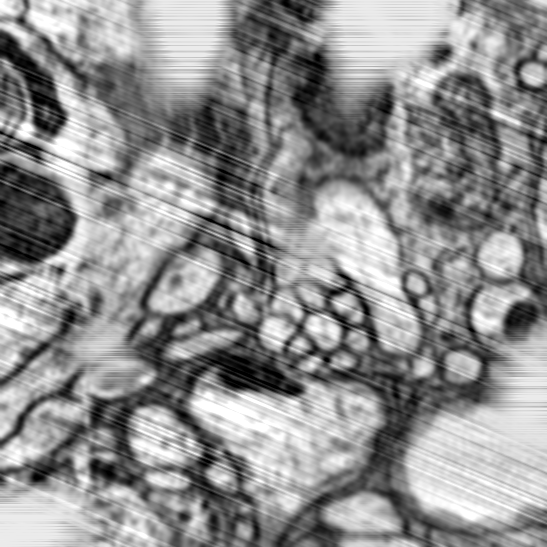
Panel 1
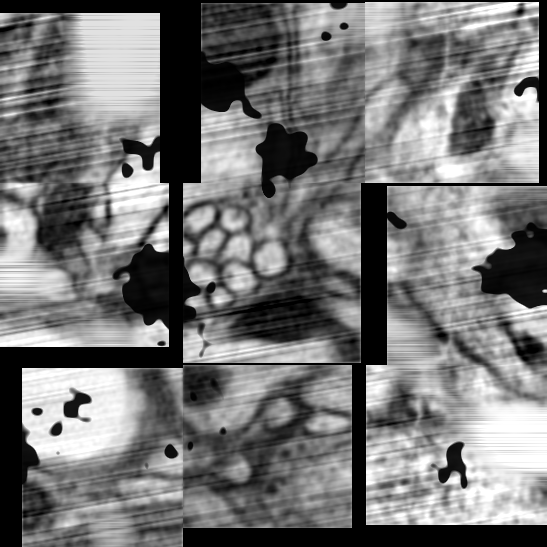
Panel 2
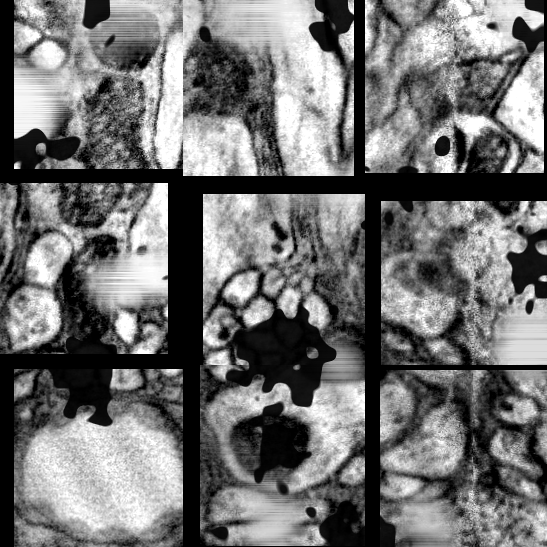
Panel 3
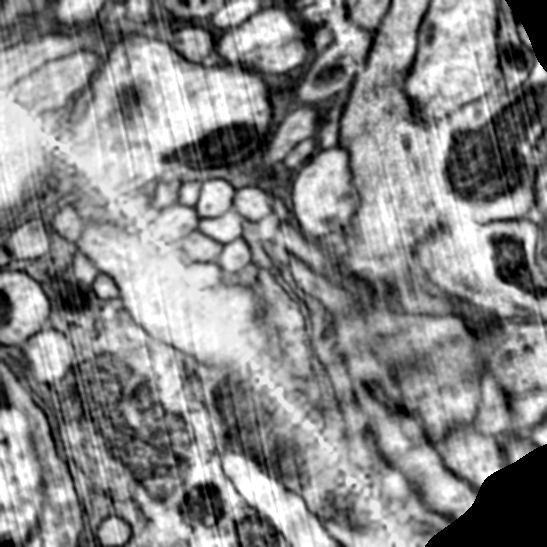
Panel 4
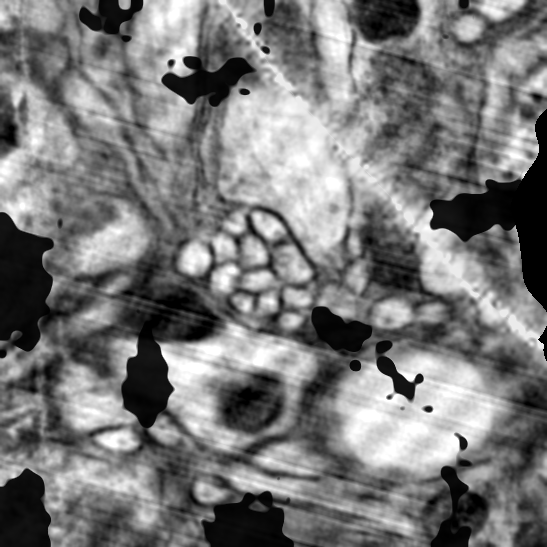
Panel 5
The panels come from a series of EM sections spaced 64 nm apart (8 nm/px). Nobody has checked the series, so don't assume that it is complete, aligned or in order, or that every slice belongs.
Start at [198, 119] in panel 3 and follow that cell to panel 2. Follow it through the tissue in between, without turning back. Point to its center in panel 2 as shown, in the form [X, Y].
[215, 161]

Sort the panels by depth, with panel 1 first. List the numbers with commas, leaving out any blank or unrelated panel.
1, 4, 2, 5, 3

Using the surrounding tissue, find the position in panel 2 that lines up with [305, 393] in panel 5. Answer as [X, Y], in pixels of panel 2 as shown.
[178, 392]

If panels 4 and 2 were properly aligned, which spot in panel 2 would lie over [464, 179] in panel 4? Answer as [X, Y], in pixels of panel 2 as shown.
[500, 199]

